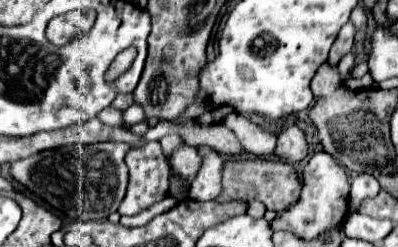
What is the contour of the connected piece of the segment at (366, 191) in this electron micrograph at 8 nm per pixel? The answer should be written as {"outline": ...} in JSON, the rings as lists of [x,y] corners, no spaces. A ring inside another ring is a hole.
{"outline":[[[368,173],[356,175],[350,187],[350,211],[358,211],[360,201],[366,197],[374,197],[378,191],[380,191],[380,183],[372,175]]]}

